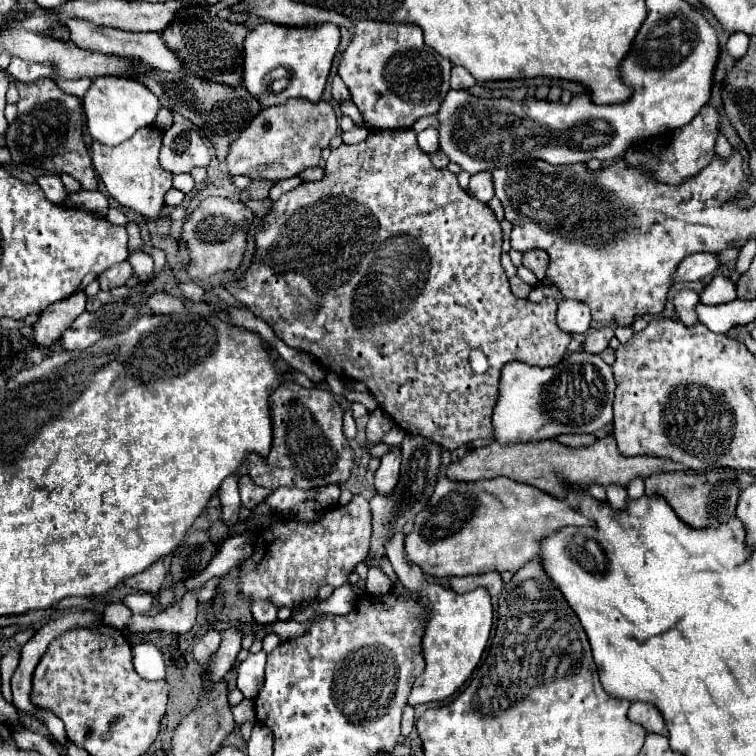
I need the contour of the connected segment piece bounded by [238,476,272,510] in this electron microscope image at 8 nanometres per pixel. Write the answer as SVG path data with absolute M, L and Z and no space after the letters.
M240 476L238 486L240 486L240 496L242 496L242 506L246 506L250 510L256 508L258 504L262 504L272 494L272 490L252 484L250 476Z

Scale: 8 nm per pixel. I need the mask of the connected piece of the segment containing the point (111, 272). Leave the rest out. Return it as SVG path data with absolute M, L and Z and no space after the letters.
M120 262L120 264L114 264L112 268L108 268L102 276L98 276L98 282L100 282L100 290L102 292L108 292L112 288L118 288L118 286L124 286L126 280L132 276L132 266L130 262Z

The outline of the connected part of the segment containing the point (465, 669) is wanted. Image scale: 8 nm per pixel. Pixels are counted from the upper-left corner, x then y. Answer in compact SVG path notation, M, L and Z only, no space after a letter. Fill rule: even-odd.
M396 532L390 536L384 544L386 556L390 558L394 572L402 586L410 592L414 592L420 602L428 608L430 616L426 622L426 630L422 636L422 656L424 656L424 672L416 678L412 684L412 692L408 696L410 706L418 704L428 704L428 702L438 702L446 700L452 694L456 694L462 684L468 680L472 670L478 666L482 652L488 644L490 630L492 630L492 602L490 596L484 588L476 588L466 594L458 594L452 590L446 590L438 584L428 584L424 574L420 572L420 566L404 560L404 534Z

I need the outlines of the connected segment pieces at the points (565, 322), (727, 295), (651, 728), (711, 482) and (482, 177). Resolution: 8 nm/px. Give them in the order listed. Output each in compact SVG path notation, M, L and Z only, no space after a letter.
M564 300L558 306L558 324L566 332L584 334L590 328L590 308L578 300Z
M716 274L710 280L710 284L700 292L702 304L714 306L714 304L730 302L730 300L736 300L736 286L728 276L722 276L722 274Z
M632 702L630 710L628 710L628 718L632 722L644 726L646 732L656 732L656 734L664 734L666 732L662 714L650 702Z
M708 470L706 474L668 472L664 476L650 476L646 480L646 496L662 496L682 522L690 528L718 528L728 522L738 504L736 472L734 470Z
M478 172L470 178L468 186L470 196L474 196L480 202L490 202L494 198L494 184L492 184L492 174L490 172Z

